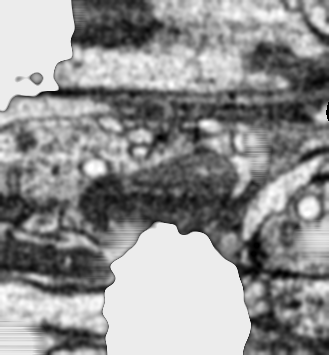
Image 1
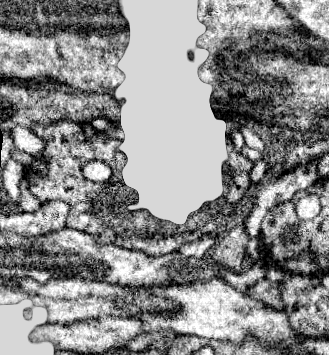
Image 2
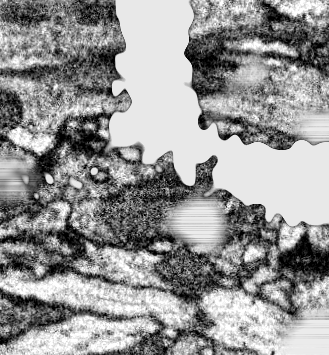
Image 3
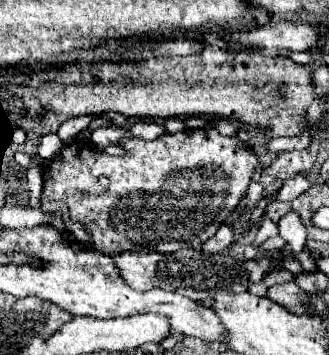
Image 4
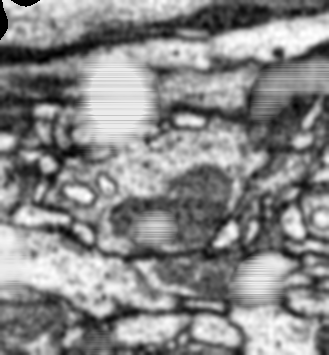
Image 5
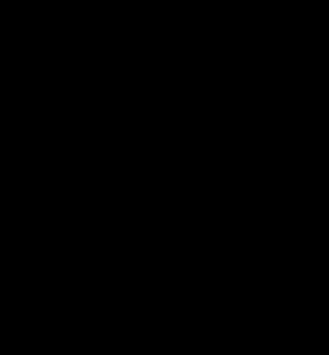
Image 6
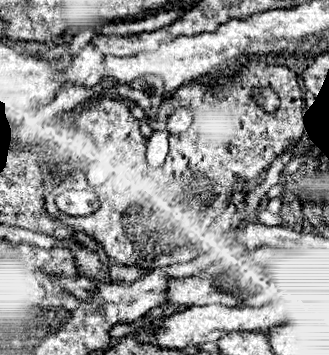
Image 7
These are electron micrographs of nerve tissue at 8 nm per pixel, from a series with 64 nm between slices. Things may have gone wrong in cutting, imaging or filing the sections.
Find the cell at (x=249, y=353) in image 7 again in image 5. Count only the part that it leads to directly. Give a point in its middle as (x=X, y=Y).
(x=213, y=330)

